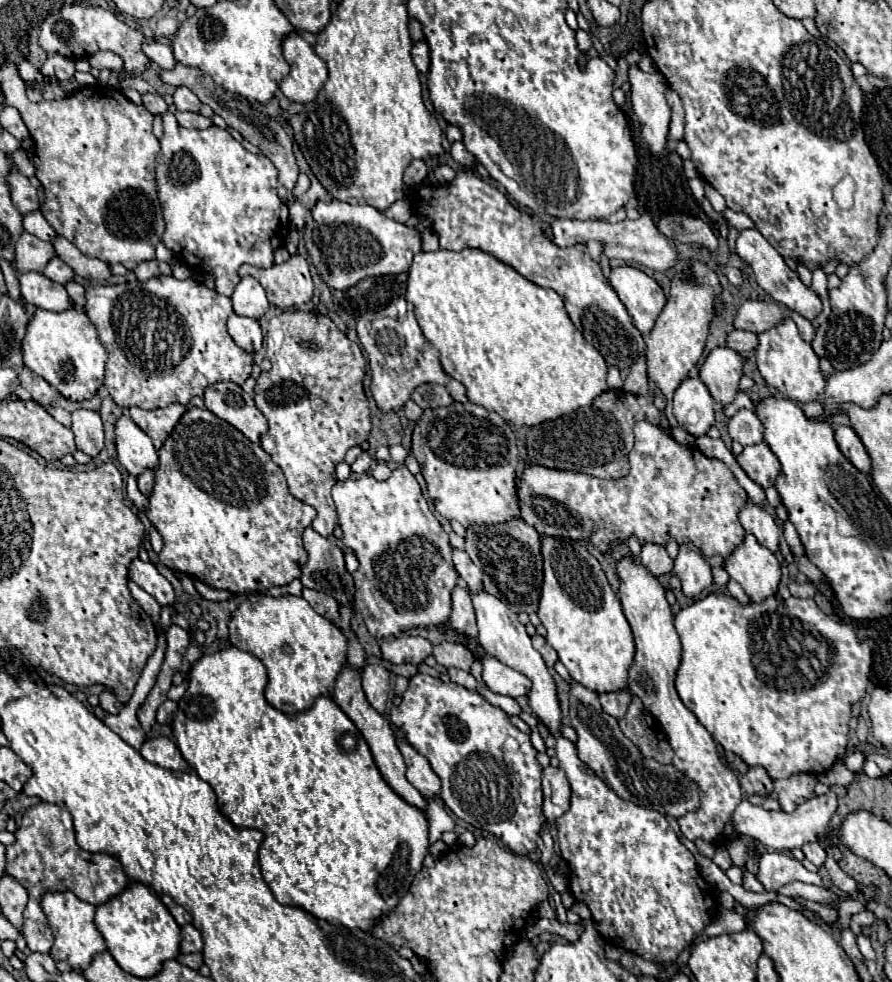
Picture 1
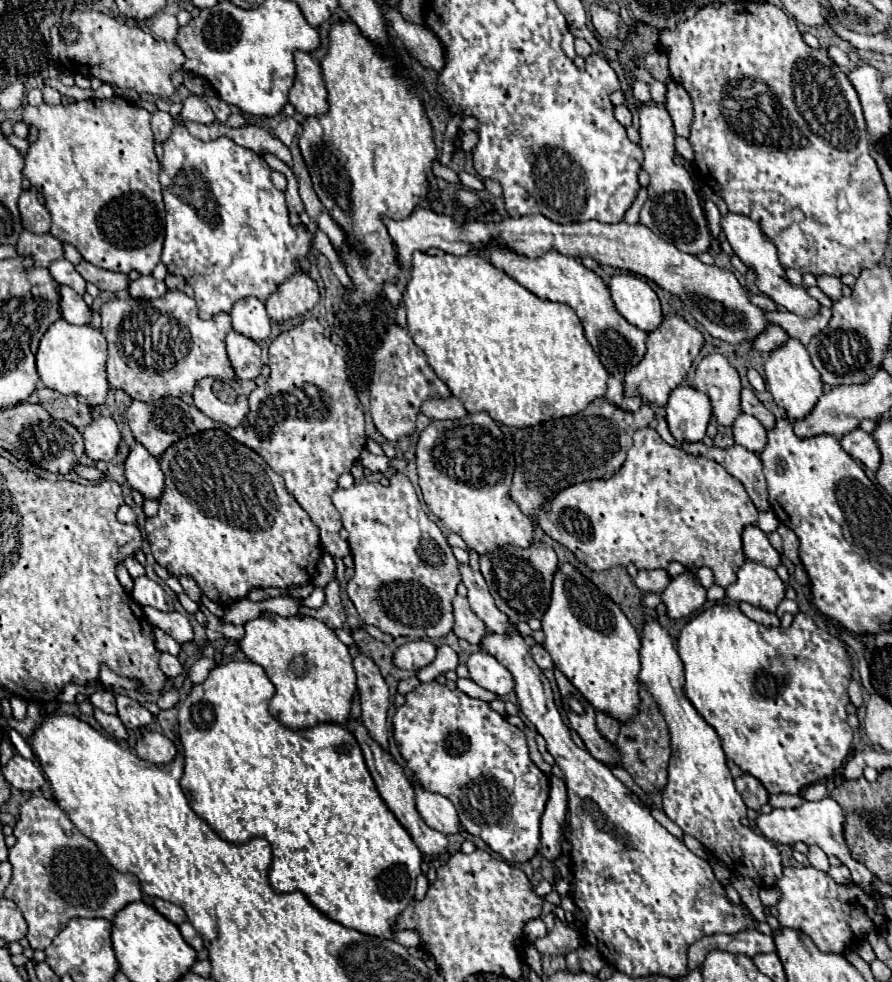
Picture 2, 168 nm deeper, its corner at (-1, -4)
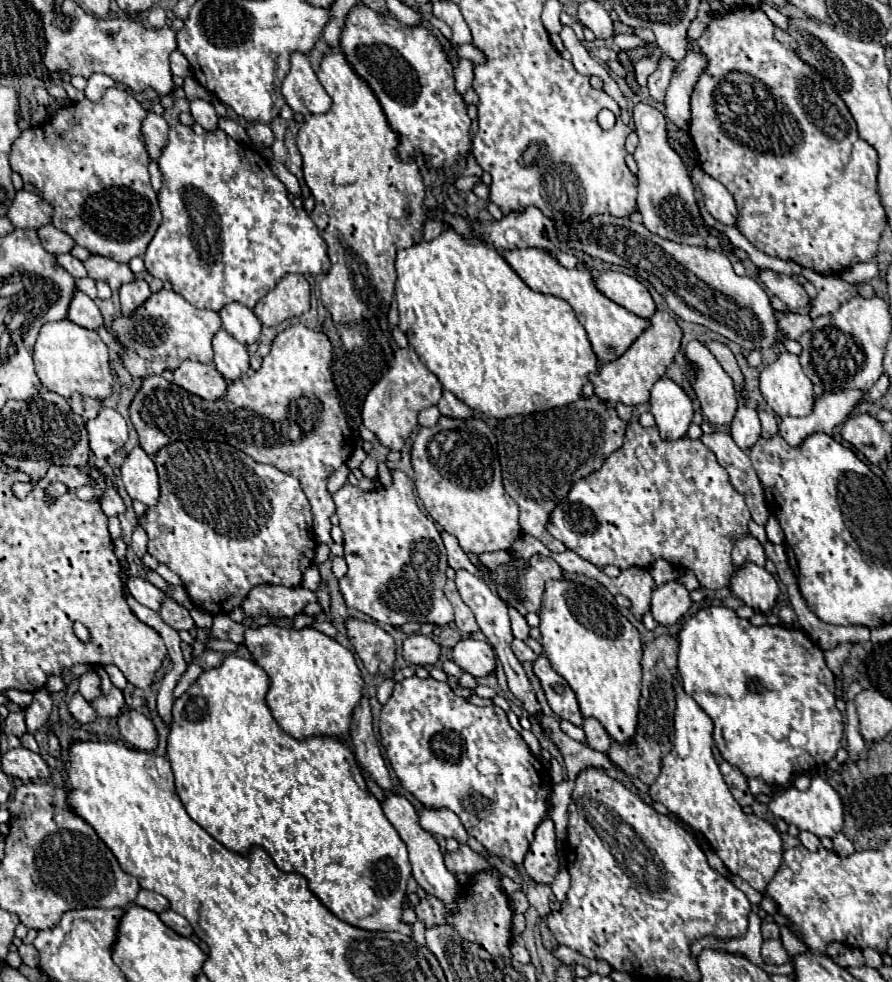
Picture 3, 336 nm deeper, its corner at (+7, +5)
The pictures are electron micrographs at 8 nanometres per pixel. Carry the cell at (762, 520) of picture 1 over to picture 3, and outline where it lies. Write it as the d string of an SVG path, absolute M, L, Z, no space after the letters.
M744 535L740 537L736 543L734 543L734 549L732 549L732 561L734 565L742 565L746 561L752 561L756 565L764 565L766 563L766 555L764 555L764 549L760 545L760 541L754 537L754 535Z

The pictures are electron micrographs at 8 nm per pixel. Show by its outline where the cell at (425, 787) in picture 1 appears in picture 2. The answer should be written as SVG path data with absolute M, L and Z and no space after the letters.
M416 784L416 808L418 808L420 816L424 816L424 822L430 828L444 832L446 836L458 834L458 828L460 828L458 814L448 798L426 792L422 786Z

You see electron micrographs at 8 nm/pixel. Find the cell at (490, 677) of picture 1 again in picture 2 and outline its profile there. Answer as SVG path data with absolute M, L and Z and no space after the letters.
M482 650L474 652L468 656L466 666L468 666L472 680L478 686L494 692L496 696L504 696L514 690L512 674L492 654L482 652Z

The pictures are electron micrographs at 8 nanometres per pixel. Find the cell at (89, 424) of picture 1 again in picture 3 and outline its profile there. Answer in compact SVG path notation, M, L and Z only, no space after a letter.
M100 407L98 417L86 421L86 431L90 437L90 449L98 459L108 459L128 439L124 417L108 407Z

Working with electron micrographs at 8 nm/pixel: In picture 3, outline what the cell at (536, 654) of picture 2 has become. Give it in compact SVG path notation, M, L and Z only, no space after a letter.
M514 639L512 641L512 651L514 651L514 655L518 657L518 661L520 663L524 663L524 661L534 662L540 655L538 653L534 653L524 641L520 641L520 639Z

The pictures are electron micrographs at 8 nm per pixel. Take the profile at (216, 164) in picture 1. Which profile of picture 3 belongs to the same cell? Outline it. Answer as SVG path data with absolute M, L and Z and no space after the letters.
M178 123L176 127L170 127L168 133L168 143L162 149L162 155L158 159L160 171L162 171L162 189L158 191L158 201L160 201L160 211L162 211L162 221L160 227L154 235L154 239L150 241L146 253L144 253L144 263L150 275L162 279L162 281L170 281L172 289L182 295L190 305L198 307L198 309L212 309L212 311L220 311L224 305L232 303L232 301L240 301L246 307L254 309L254 305L278 283L278 279L282 279L286 273L302 273L302 275L316 275L316 273L326 273L330 269L330 259L326 255L326 243L320 237L320 233L316 231L316 225L312 223L310 215L304 209L296 209L292 205L292 201L288 199L288 191L282 185L282 181L272 173L268 161L254 149L250 149L248 145L242 145L238 141L234 141L232 137L228 137L222 129L210 131L210 133L194 133L192 127L186 127L182 123Z

